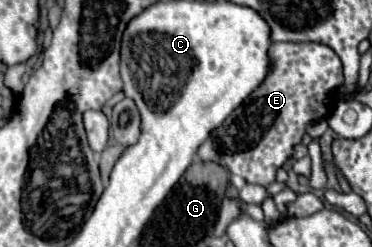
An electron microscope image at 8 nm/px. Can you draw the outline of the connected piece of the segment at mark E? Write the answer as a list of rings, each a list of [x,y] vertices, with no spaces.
[[[314,41],[274,43],[270,47],[270,57],[274,65],[264,83],[234,113],[230,113],[230,117],[218,129],[214,129],[198,149],[198,157],[202,161],[214,161],[226,167],[230,173],[240,175],[246,181],[262,187],[270,185],[276,177],[276,171],[294,155],[294,147],[302,143],[308,125],[312,121],[328,119],[328,115],[332,113],[332,103],[338,103],[336,91],[344,83],[342,61],[334,53],[334,49],[324,43],[314,43]]]

